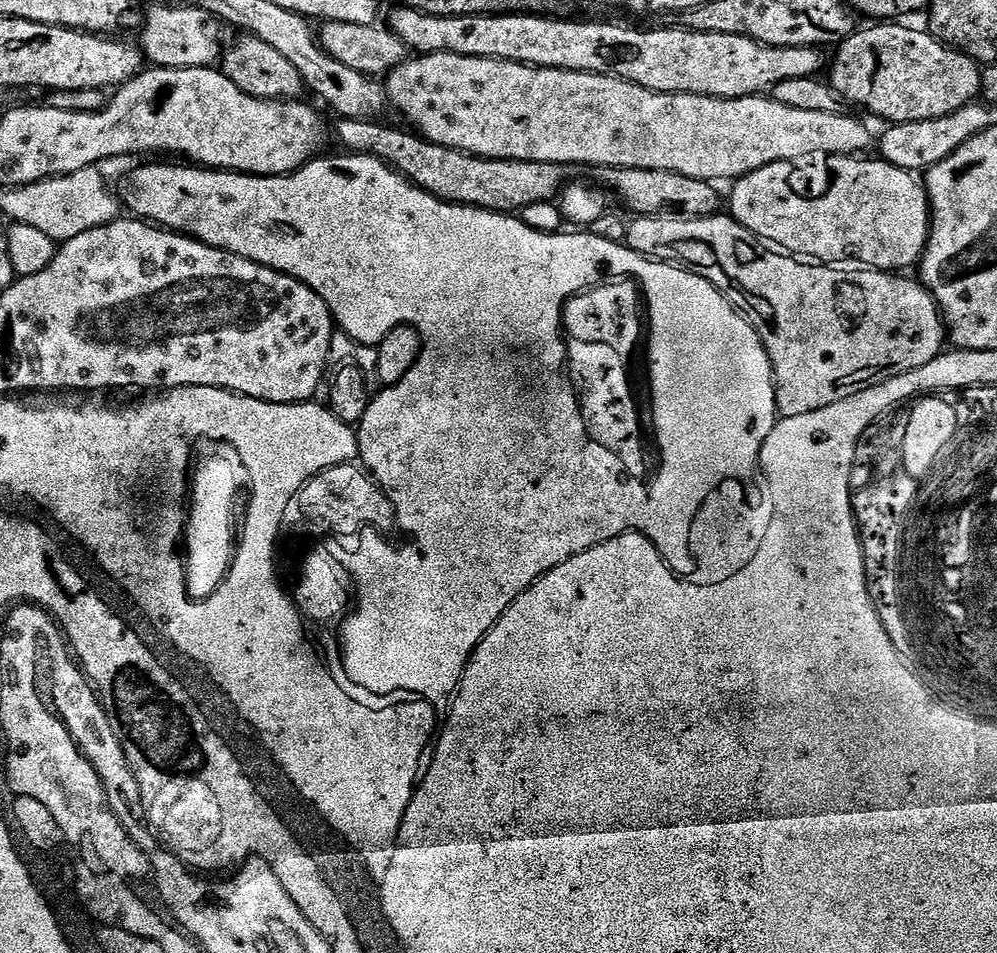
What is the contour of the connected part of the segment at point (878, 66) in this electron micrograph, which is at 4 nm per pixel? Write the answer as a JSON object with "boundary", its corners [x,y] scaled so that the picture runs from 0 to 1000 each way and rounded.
{"boundary":[[[891,23],[886,27],[864,28],[846,43],[845,50],[851,54],[851,59],[836,65],[835,71],[843,76],[843,80],[834,81],[832,84],[840,102],[847,104],[848,101],[853,108],[860,109],[863,113],[872,113],[877,121],[891,126],[887,128],[892,131],[945,124],[949,120],[957,120],[965,111],[976,108],[983,101],[984,68],[973,62],[969,56],[943,45],[934,34],[922,34],[919,29],[906,29],[905,26],[903,23]]]}

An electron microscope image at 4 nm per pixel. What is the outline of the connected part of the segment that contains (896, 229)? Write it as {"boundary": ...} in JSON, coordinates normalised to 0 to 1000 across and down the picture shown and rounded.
{"boundary":[[[817,159],[816,162],[804,162],[804,166],[781,168],[775,172],[764,174],[752,183],[741,186],[733,194],[733,197],[735,197],[732,226],[744,238],[751,239],[756,247],[762,249],[763,252],[771,257],[777,258],[787,265],[797,267],[802,271],[813,271],[815,274],[825,275],[830,279],[843,275],[839,273],[864,273],[867,276],[864,278],[870,279],[872,282],[899,288],[904,283],[911,283],[907,281],[913,280],[914,277],[915,280],[922,278],[927,267],[927,259],[931,256],[931,240],[933,238],[933,215],[928,194],[924,190],[922,193],[919,190],[920,186],[916,182],[905,176],[898,176],[886,166],[878,166],[879,168],[867,167],[871,166],[864,166],[859,162],[854,164],[832,164],[829,159]]]}

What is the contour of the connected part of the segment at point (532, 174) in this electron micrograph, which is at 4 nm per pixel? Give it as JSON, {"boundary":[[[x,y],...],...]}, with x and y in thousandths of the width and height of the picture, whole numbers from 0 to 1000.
{"boundary":[[[364,126],[340,127],[337,139],[353,162],[377,164],[397,177],[419,197],[433,203],[450,214],[467,214],[470,218],[486,218],[488,222],[517,224],[518,218],[534,218],[537,214],[557,211],[567,196],[567,177],[557,172],[541,172],[531,168],[488,168],[447,153],[432,151],[416,137],[404,139],[389,130]]]}

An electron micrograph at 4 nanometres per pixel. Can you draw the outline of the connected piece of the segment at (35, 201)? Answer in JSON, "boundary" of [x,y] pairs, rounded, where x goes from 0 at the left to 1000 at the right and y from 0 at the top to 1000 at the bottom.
{"boundary":[[[99,175],[83,176],[68,185],[53,185],[37,193],[25,193],[7,203],[12,213],[12,231],[42,241],[54,254],[63,254],[91,239],[100,239],[117,230],[116,210],[104,194]]]}

